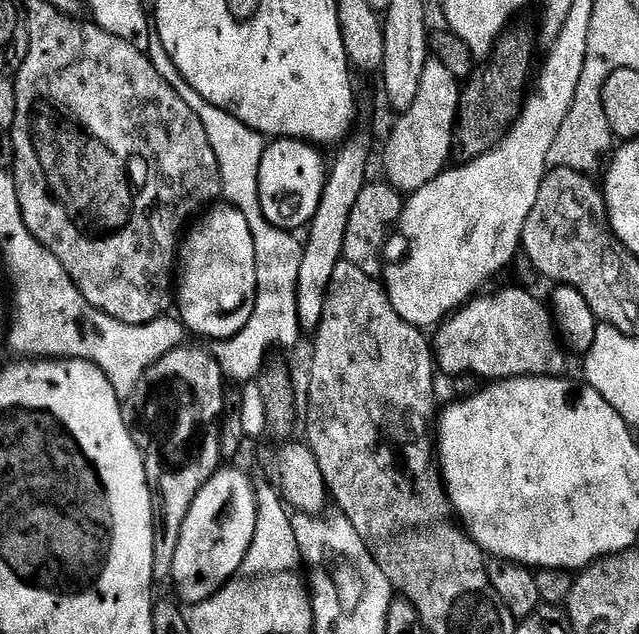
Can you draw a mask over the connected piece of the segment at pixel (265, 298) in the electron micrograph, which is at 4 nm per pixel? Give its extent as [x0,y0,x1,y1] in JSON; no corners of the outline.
[146,35,303,386]

